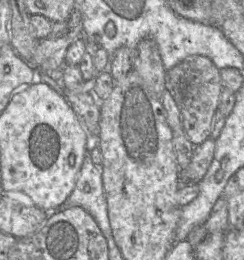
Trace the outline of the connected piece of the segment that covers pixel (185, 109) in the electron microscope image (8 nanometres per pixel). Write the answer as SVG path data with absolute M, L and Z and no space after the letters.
M190 56L167 72L167 89L171 91L180 107L183 129L189 141L194 146L205 142L211 135L214 116L223 90L220 70L208 57Z

